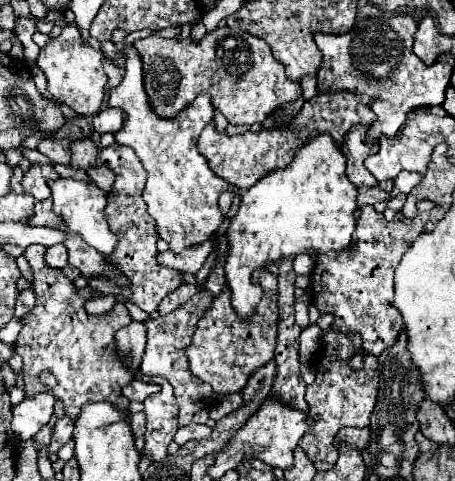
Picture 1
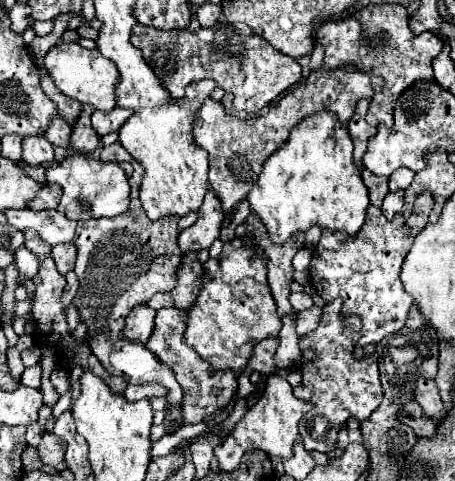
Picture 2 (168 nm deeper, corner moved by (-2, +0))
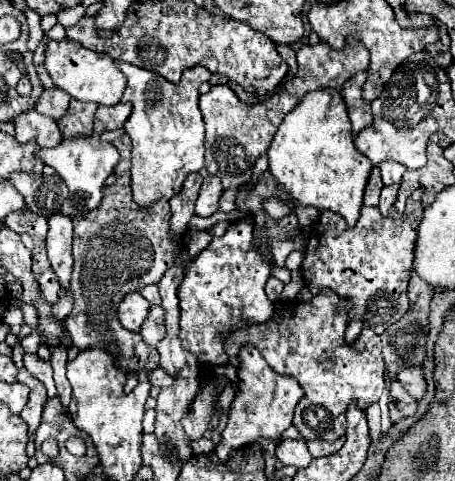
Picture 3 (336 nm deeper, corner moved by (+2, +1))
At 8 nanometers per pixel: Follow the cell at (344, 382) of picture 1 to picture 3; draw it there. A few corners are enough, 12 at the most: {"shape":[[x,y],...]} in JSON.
{"shape":[[334,291],[282,303],[224,339],[260,349],[304,389],[306,441],[346,433],[346,407],[382,395],[380,337],[344,341],[350,301]]}

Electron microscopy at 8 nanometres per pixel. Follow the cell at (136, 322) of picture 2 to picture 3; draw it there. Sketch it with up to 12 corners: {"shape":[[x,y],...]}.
{"shape":[[128,293],[118,305],[120,323],[140,331],[150,303],[140,293]]}

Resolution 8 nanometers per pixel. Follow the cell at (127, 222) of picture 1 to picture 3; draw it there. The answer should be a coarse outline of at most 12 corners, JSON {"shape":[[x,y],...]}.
{"shape":[[130,137],[96,211],[74,217],[76,347],[158,367],[116,303],[176,261],[164,197],[140,209]]}

